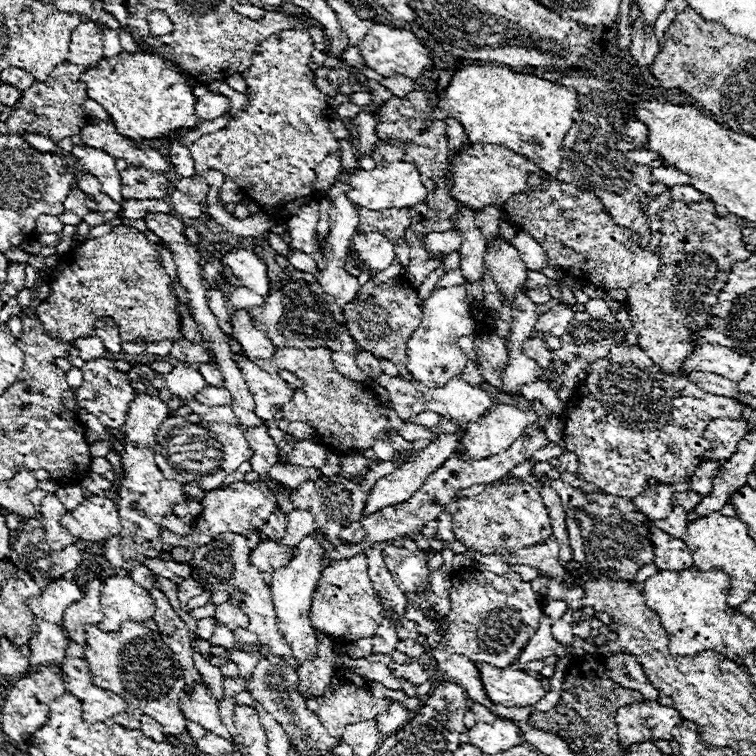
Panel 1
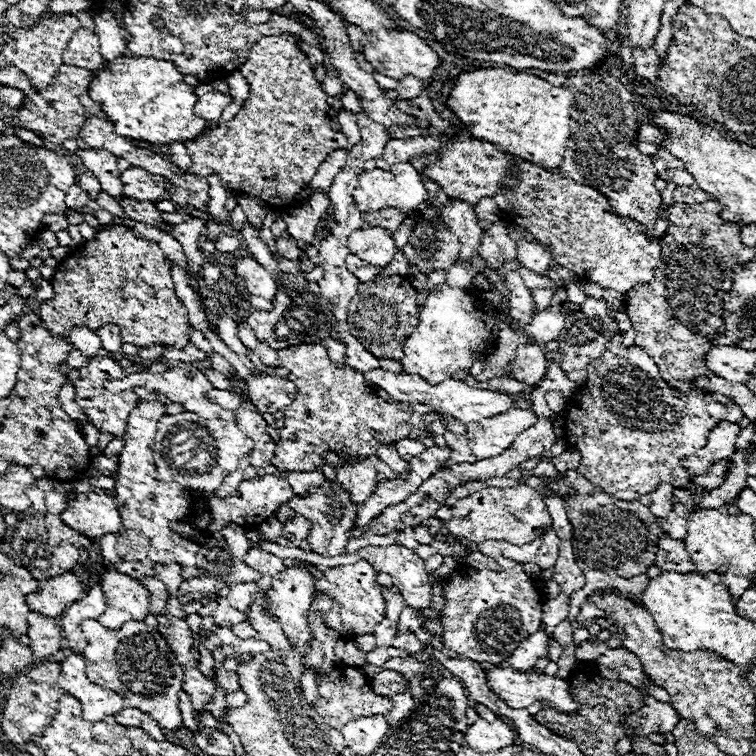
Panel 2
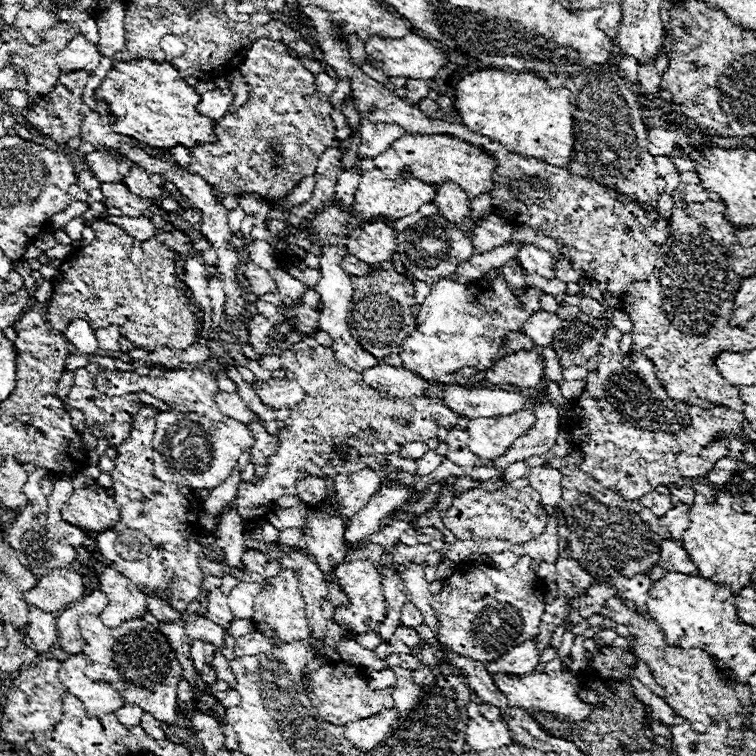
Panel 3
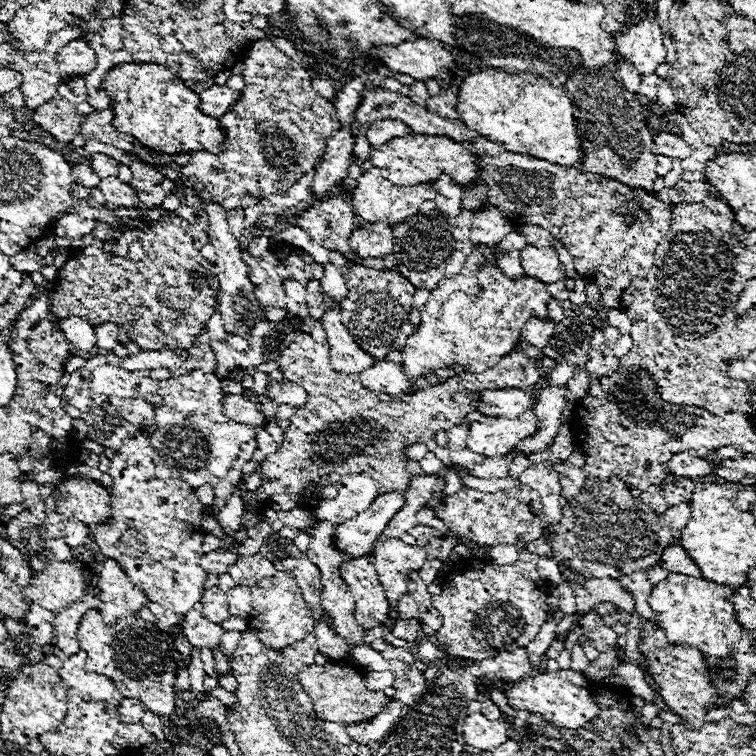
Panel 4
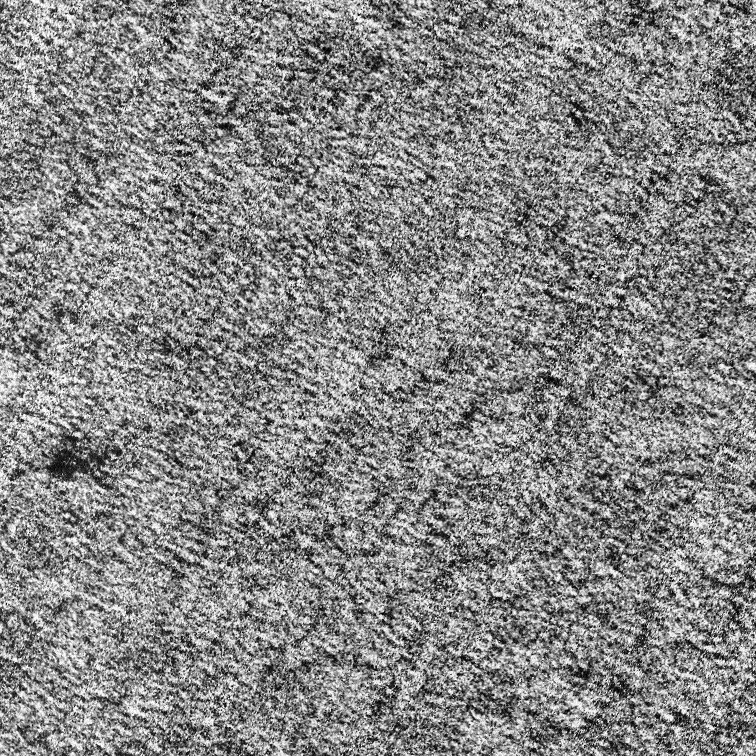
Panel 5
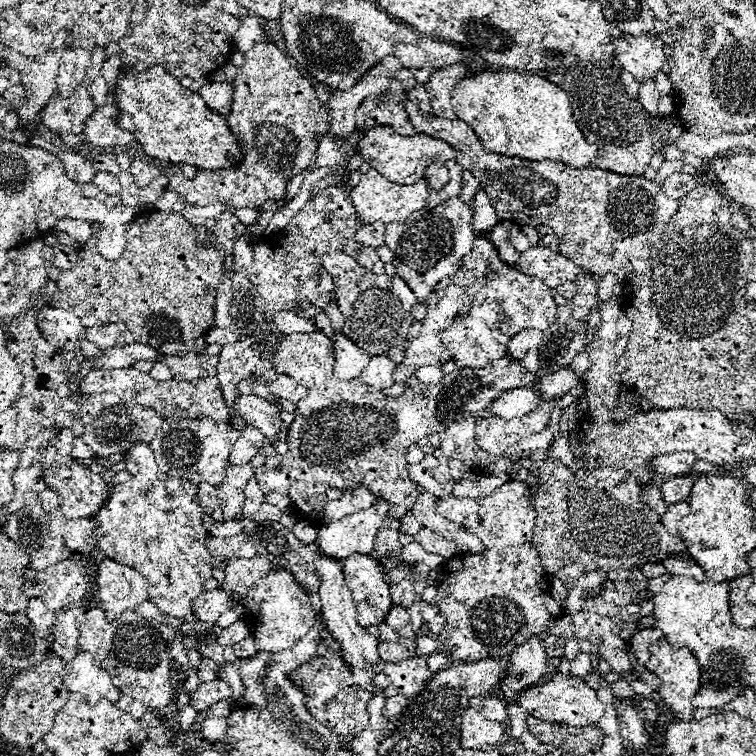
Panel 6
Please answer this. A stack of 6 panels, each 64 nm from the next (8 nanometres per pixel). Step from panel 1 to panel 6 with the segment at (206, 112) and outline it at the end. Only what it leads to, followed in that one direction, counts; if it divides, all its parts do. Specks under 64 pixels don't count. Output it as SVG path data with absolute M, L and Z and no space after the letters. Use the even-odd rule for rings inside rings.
M208 82L204 84L198 94L202 96L202 100L208 104L208 108L218 110L222 114L230 112L230 102L232 102L232 84L228 82Z

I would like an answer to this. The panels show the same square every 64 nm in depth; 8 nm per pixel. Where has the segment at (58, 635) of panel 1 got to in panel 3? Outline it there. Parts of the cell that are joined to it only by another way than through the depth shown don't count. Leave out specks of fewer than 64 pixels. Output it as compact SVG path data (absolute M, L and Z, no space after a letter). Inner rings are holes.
M30 608L26 634L32 638L32 642L40 654L48 652L52 648L52 644L58 640L56 618L40 608Z

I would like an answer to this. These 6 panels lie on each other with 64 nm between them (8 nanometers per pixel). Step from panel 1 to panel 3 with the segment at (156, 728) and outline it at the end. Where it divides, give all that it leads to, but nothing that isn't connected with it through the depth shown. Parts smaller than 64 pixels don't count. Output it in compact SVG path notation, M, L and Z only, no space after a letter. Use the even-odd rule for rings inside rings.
M144 712L144 716L142 716L142 724L140 724L152 738L156 738L156 740L164 740L166 736L164 736L164 732L160 730L160 722L154 718L154 716L150 716L148 712Z

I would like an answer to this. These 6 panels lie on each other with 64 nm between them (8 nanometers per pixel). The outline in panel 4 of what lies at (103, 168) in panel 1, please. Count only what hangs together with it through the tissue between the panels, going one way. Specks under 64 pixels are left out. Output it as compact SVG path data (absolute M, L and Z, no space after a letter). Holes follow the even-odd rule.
M94 154L90 158L90 166L94 168L94 172L98 176L118 176L118 168L120 168L120 162L106 156L106 154Z

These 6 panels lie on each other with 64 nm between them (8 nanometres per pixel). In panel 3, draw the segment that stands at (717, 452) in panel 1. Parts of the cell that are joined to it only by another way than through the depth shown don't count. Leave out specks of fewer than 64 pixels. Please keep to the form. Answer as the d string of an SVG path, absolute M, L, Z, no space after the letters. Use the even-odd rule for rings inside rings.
M722 438L722 440L716 440L712 446L706 446L706 450L702 450L700 456L680 454L676 458L676 468L684 478L700 478L700 476L704 478L708 476L716 460L726 456L726 448L728 448L728 440Z

